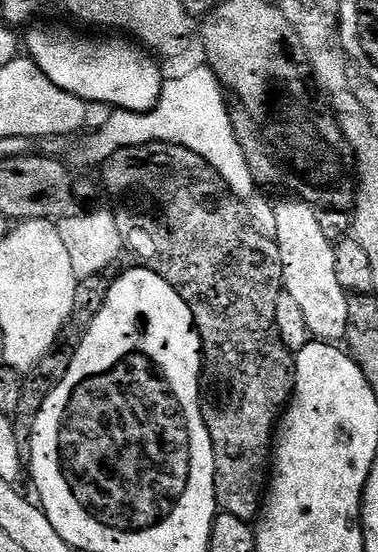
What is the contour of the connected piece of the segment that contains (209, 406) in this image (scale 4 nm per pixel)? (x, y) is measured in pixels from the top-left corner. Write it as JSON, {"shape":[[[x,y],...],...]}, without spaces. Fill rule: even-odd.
{"shape":[[[144,144],[143,146],[131,146],[130,148],[124,148],[123,150],[119,150],[115,154],[111,154],[111,158],[109,160],[106,160],[103,167],[100,169],[101,172],[101,180],[100,183],[104,185],[106,184],[107,187],[110,188],[113,192],[146,192],[149,196],[154,196],[155,199],[158,200],[159,203],[161,203],[161,208],[165,213],[162,214],[161,220],[157,216],[144,216],[141,212],[125,212],[120,213],[120,215],[117,216],[117,225],[119,226],[119,230],[121,231],[121,242],[122,245],[126,249],[129,248],[131,251],[134,252],[135,255],[138,256],[138,261],[143,262],[144,267],[149,268],[151,271],[153,271],[155,274],[159,274],[159,278],[163,278],[168,282],[170,286],[172,286],[173,289],[175,289],[179,295],[183,298],[183,302],[187,302],[187,306],[191,310],[191,314],[193,315],[193,325],[197,328],[197,332],[201,336],[201,350],[203,353],[203,387],[201,389],[201,399],[203,401],[201,405],[201,413],[203,414],[203,422],[207,426],[207,430],[211,434],[211,442],[213,443],[213,449],[215,450],[215,466],[217,467],[217,506],[218,509],[226,517],[232,518],[238,522],[244,522],[244,520],[253,520],[256,521],[258,519],[259,513],[262,511],[263,508],[263,489],[266,487],[267,484],[267,472],[265,469],[265,472],[261,467],[266,467],[267,461],[270,459],[271,456],[271,441],[274,439],[275,432],[274,428],[275,425],[280,421],[291,397],[293,394],[293,378],[294,373],[291,371],[291,369],[294,367],[295,360],[294,357],[291,355],[288,348],[286,348],[285,343],[281,341],[281,335],[279,334],[279,330],[277,329],[277,315],[275,314],[275,306],[277,305],[277,300],[279,297],[283,294],[283,281],[281,278],[281,275],[283,274],[283,266],[281,265],[281,255],[279,254],[279,250],[277,249],[277,241],[274,240],[268,240],[267,238],[263,238],[262,235],[259,234],[259,230],[252,224],[252,220],[249,217],[249,212],[246,208],[246,201],[242,199],[242,197],[237,196],[230,190],[229,187],[225,184],[225,178],[221,175],[220,172],[217,172],[212,166],[210,166],[206,160],[204,160],[199,154],[195,154],[191,150],[187,150],[183,147],[182,144]]]}

